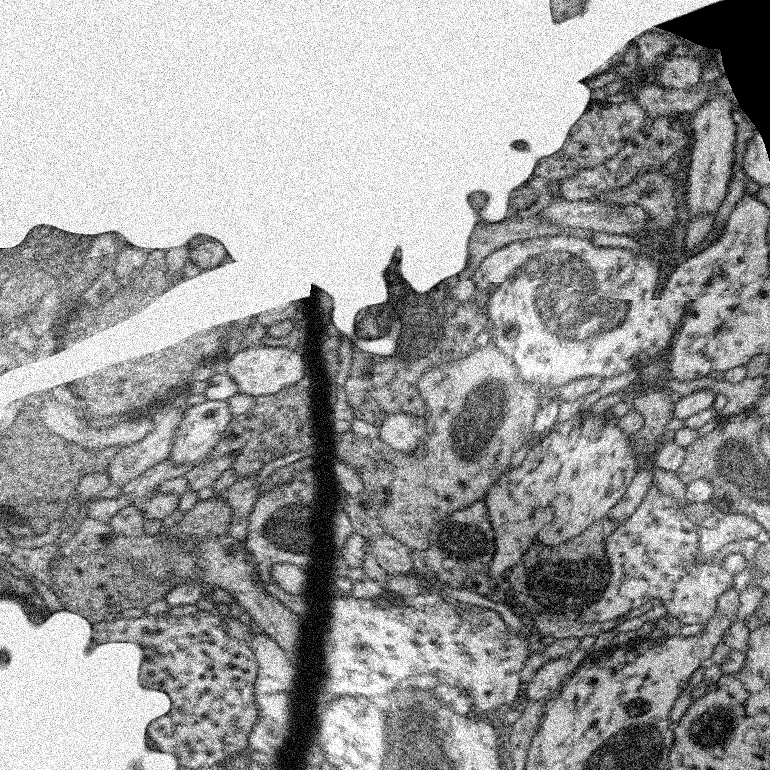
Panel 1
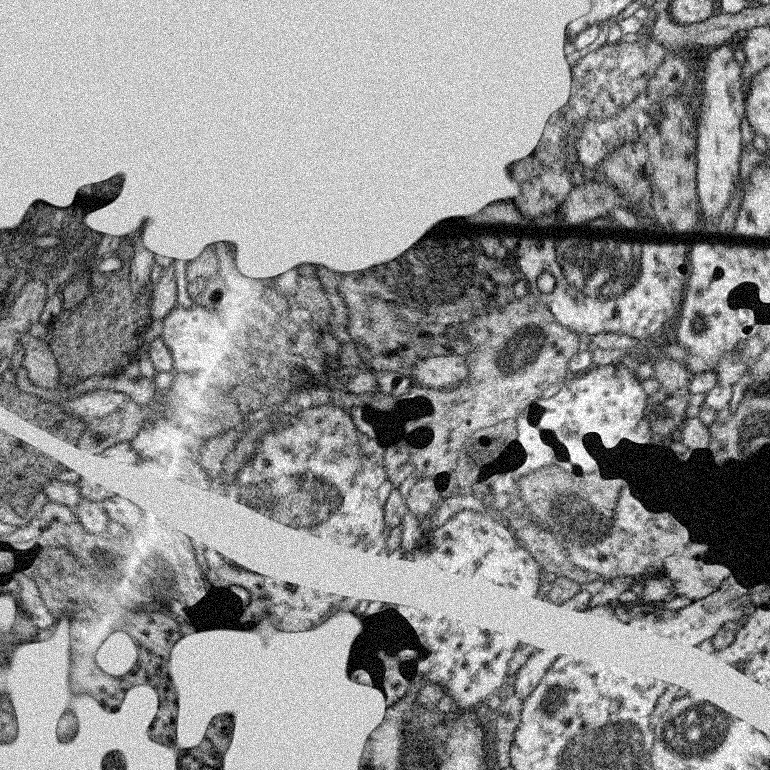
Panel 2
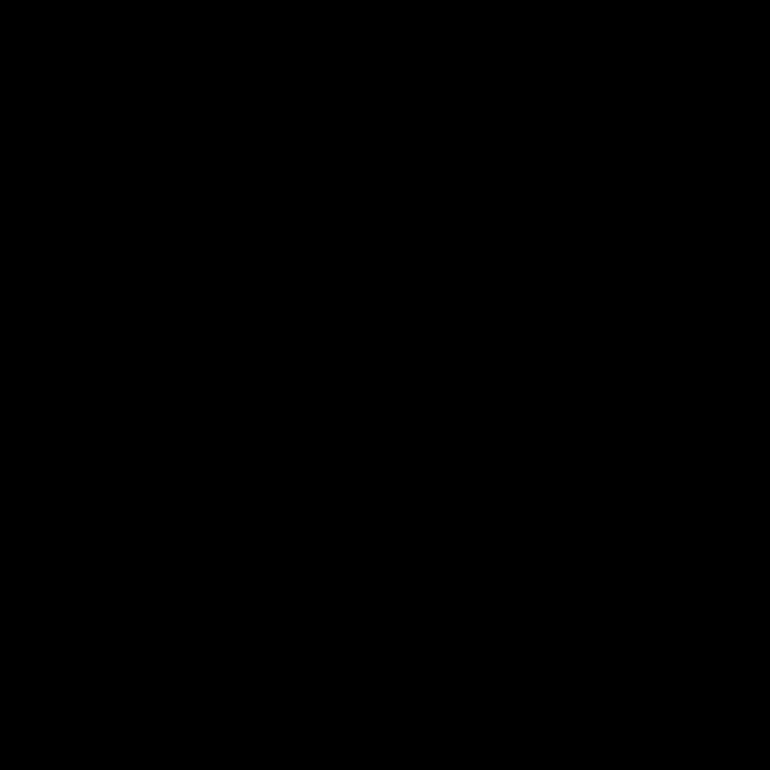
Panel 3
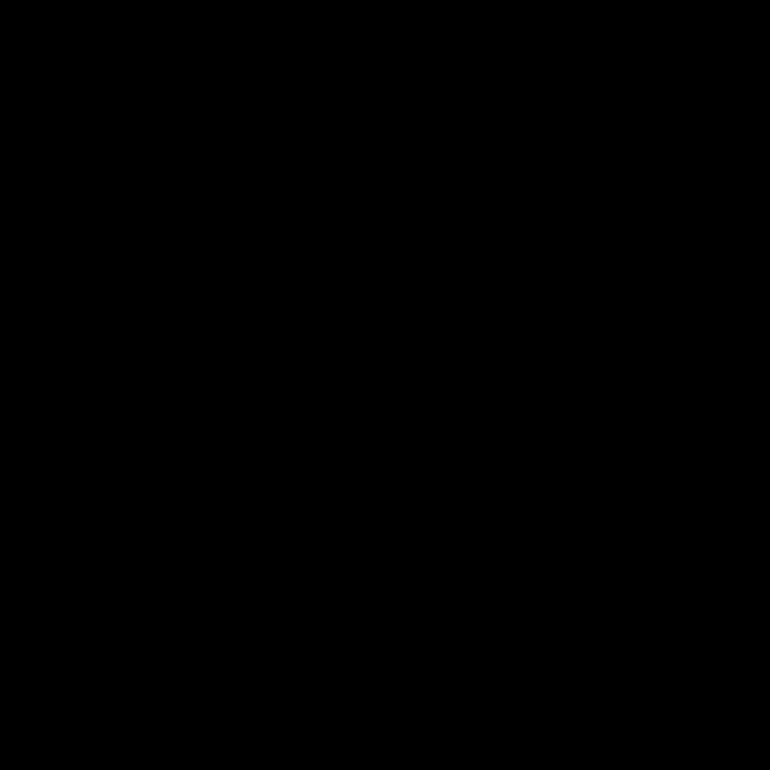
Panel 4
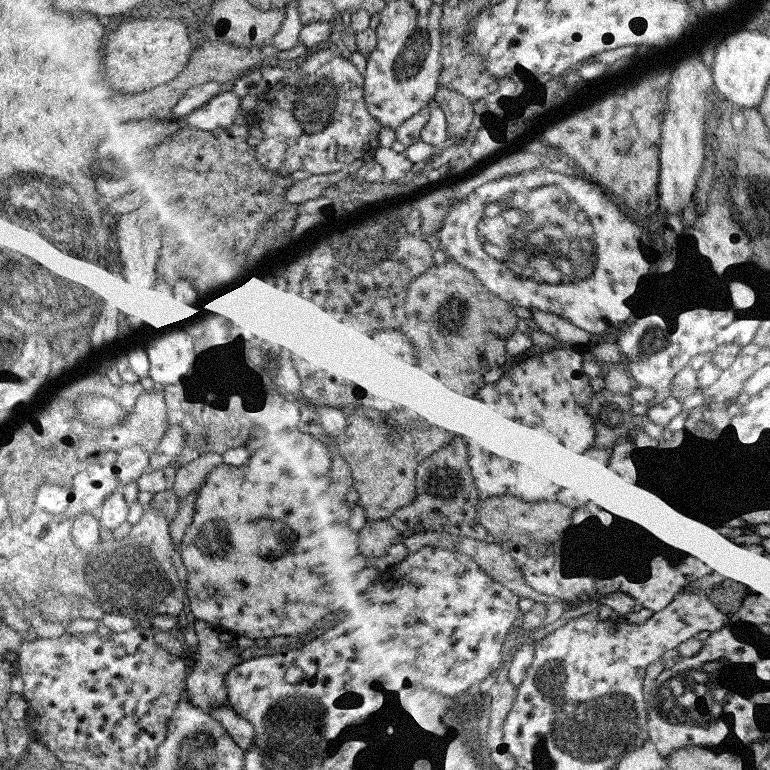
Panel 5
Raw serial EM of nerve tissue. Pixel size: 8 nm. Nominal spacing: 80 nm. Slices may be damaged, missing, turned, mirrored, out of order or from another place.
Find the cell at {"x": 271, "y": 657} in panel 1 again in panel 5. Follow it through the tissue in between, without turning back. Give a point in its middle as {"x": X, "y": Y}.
{"x": 199, "y": 750}

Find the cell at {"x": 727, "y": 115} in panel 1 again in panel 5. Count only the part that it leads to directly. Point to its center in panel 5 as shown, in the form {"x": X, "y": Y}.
{"x": 684, "y": 141}

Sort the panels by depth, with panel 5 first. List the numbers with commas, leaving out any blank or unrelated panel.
5, 2, 1

